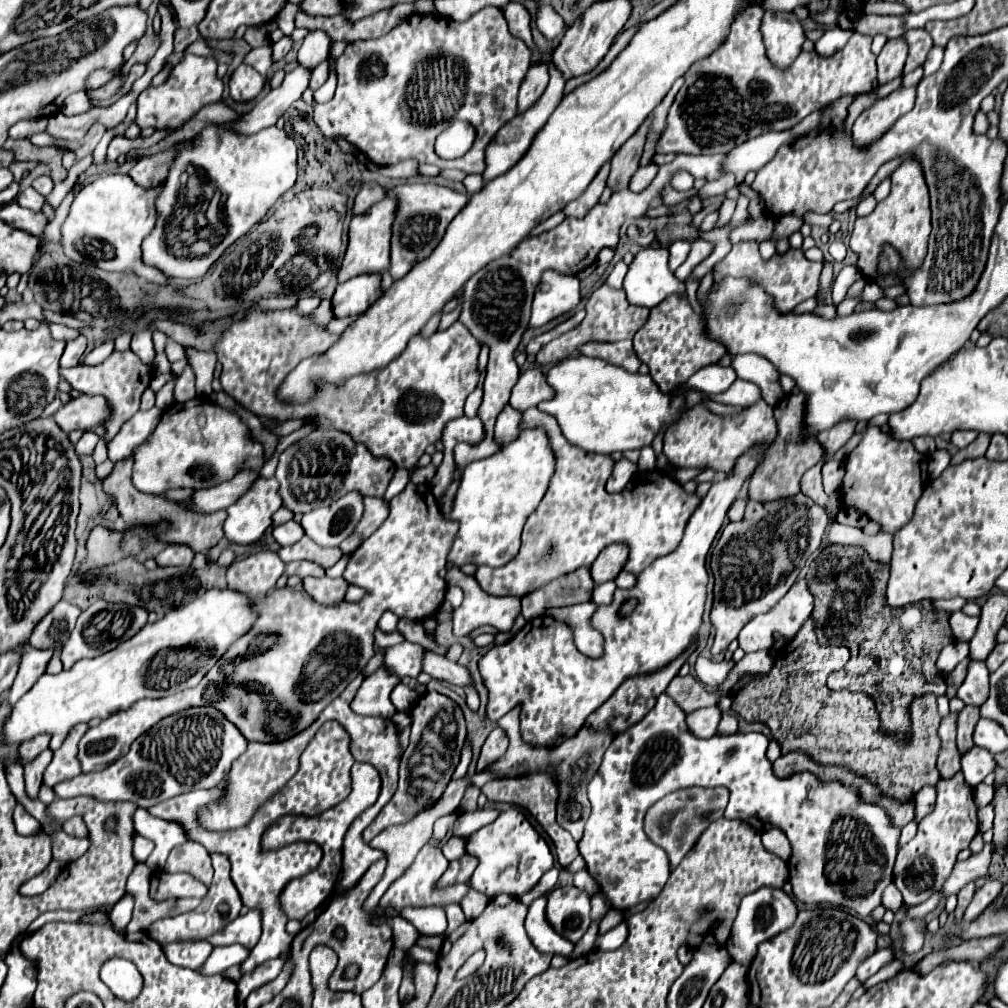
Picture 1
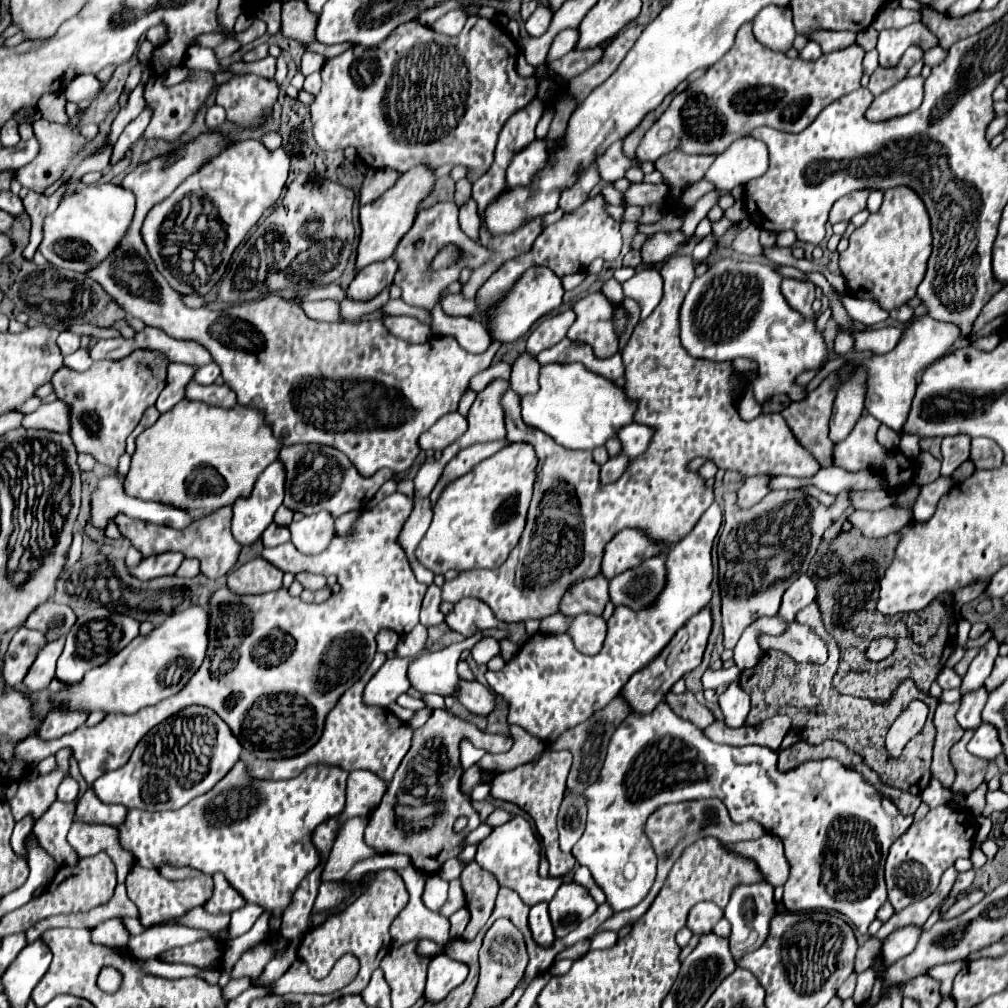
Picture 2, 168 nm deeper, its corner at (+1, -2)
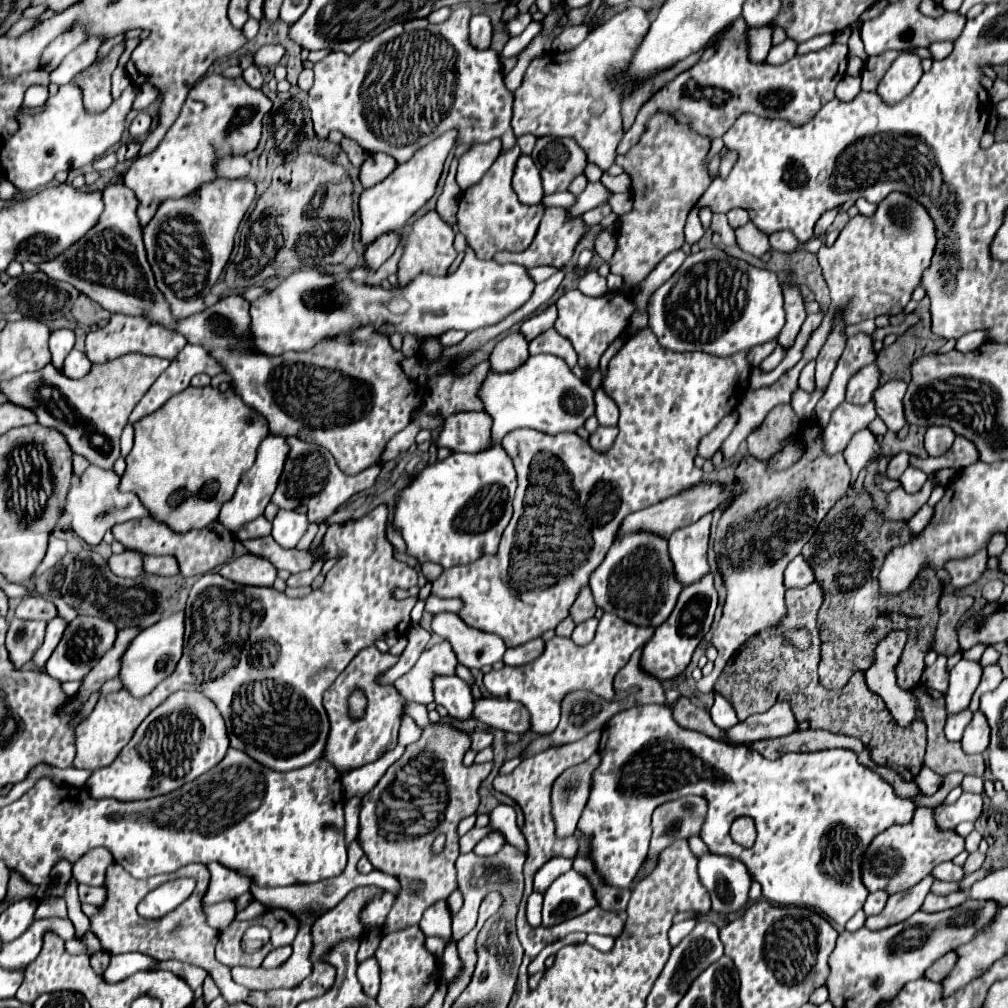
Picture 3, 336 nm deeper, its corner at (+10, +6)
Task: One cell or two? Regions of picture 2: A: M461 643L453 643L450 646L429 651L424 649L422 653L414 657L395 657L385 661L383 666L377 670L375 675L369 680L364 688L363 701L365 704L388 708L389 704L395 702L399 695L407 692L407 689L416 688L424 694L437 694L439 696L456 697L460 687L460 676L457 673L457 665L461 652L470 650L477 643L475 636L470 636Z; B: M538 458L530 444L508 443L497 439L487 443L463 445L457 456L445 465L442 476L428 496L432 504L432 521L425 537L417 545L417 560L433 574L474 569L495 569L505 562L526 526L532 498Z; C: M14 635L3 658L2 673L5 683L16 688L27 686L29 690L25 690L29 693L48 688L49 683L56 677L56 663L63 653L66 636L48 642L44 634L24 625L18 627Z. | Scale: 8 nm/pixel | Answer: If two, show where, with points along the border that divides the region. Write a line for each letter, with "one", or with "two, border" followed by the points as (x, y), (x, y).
A: two, border (418, 655), (407, 668), (407, 677), (411, 686)
B: two, border (508, 443), (498, 451), (479, 461), (459, 477), (449, 481), (441, 489), (433, 505)
C: two, border (48, 643), (40, 650), (28, 668), (22, 679), (23, 685)

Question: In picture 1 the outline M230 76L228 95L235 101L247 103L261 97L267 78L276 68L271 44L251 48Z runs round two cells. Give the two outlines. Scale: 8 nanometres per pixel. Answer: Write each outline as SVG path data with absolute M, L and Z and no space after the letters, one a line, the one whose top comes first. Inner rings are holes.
M265 44L257 48L251 48L243 59L245 64L249 64L256 72L265 77L269 77L276 68L273 59L273 51L271 44Z
M240 64L230 76L228 95L235 101L247 103L255 101L261 97L261 91L267 77L260 75L249 64Z

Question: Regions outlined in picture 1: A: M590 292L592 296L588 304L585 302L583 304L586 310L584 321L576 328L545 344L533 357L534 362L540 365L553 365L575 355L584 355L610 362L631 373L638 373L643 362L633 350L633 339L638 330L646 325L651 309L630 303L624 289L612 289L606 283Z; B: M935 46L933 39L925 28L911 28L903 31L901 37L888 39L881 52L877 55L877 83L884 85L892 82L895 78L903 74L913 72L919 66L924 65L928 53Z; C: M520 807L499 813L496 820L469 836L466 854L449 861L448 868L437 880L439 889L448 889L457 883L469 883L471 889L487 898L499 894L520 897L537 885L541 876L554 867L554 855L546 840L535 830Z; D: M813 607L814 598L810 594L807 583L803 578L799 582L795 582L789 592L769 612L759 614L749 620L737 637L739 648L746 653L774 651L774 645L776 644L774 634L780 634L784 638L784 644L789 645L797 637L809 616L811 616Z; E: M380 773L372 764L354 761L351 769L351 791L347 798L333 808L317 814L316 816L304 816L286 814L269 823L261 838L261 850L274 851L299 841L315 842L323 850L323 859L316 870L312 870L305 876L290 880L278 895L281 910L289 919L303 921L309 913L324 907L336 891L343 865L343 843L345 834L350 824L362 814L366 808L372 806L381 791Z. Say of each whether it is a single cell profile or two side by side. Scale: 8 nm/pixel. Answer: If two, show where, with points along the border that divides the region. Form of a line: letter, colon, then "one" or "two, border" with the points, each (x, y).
A: two, border (632, 339), (587, 341), (578, 349), (579, 354)
B: two, border (900, 37), (906, 42), (907, 47), (903, 73)
C: two, border (466, 854), (472, 855), (477, 860), (477, 864), (469, 877), (469, 882)
D: one
E: one

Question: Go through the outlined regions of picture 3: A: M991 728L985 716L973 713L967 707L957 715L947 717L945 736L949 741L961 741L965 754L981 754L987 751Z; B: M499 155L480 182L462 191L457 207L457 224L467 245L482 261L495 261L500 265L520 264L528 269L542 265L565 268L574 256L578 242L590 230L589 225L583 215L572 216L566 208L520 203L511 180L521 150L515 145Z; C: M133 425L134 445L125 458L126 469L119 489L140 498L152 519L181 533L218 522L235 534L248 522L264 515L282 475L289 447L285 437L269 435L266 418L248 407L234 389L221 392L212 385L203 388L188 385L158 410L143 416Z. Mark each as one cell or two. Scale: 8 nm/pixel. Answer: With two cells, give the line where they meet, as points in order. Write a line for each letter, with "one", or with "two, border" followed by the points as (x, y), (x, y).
A: two, border (973, 713), (963, 729), (961, 740)
B: two, border (545, 208), (531, 242), (522, 251), (498, 251), (492, 257), (493, 260)
C: two, border (269, 435), (258, 445), (253, 463), (240, 477), (233, 494), (219, 509), (217, 521)

